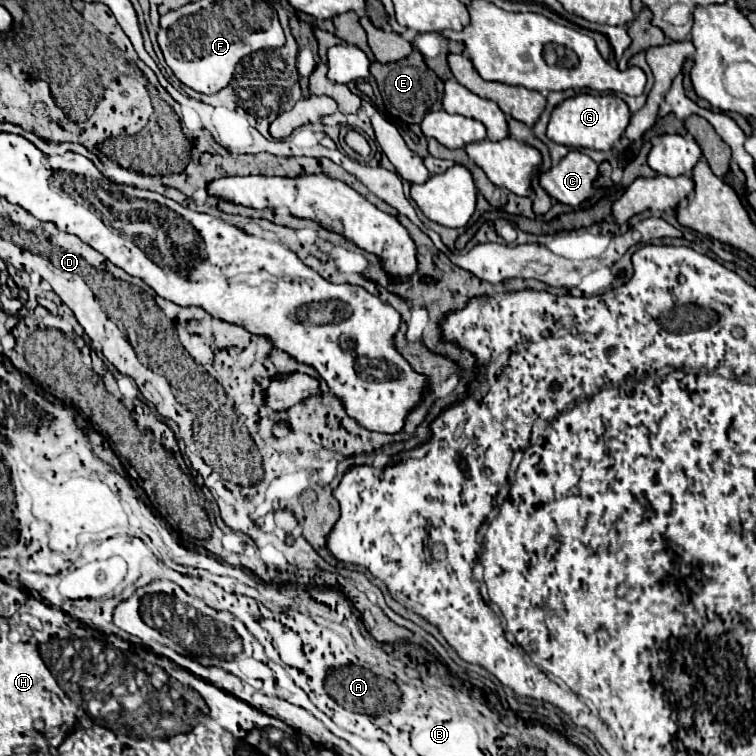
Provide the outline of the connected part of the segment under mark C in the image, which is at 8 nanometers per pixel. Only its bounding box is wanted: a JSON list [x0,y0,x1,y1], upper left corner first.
[539,150,599,206]

